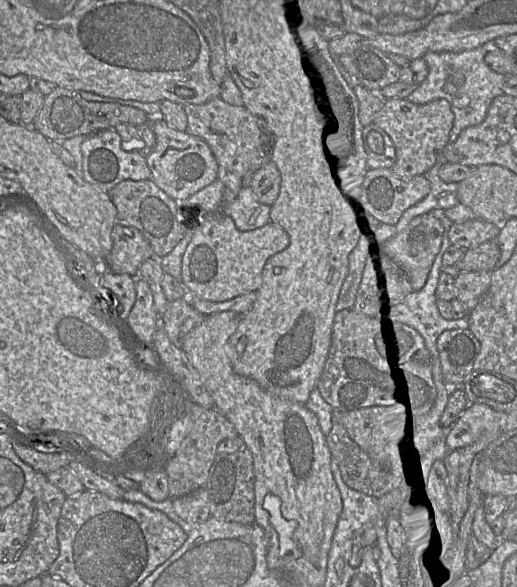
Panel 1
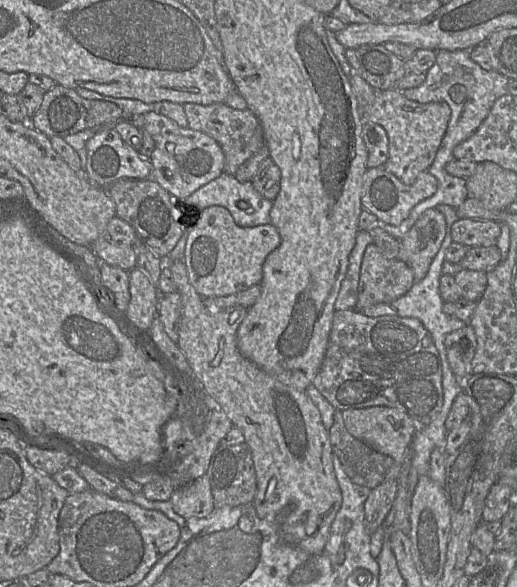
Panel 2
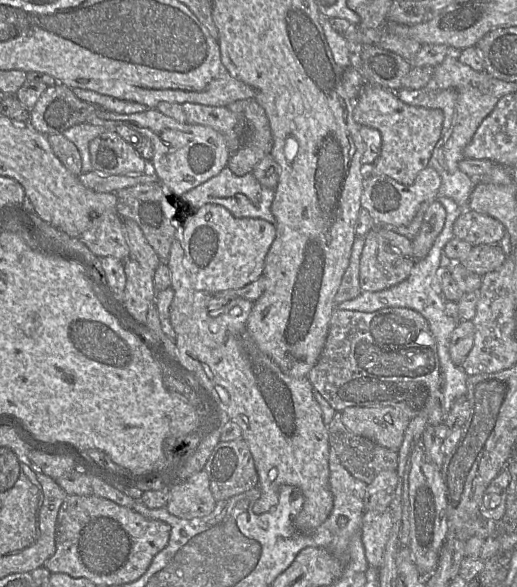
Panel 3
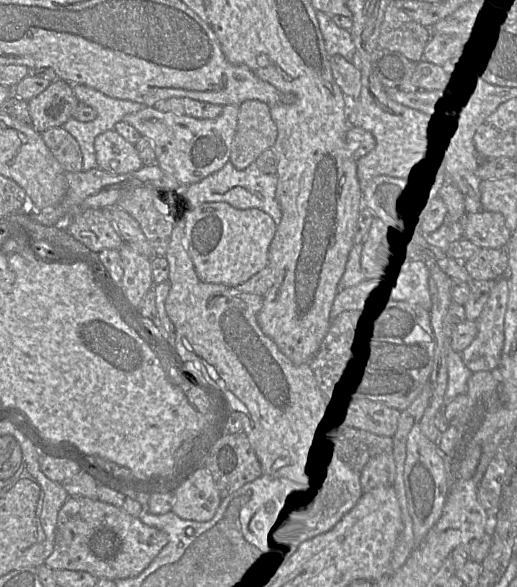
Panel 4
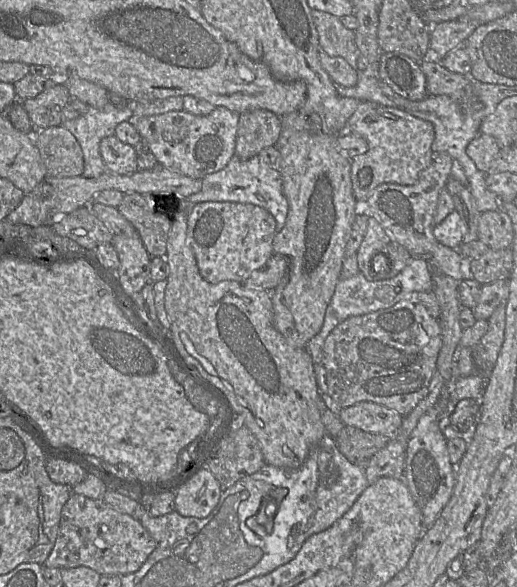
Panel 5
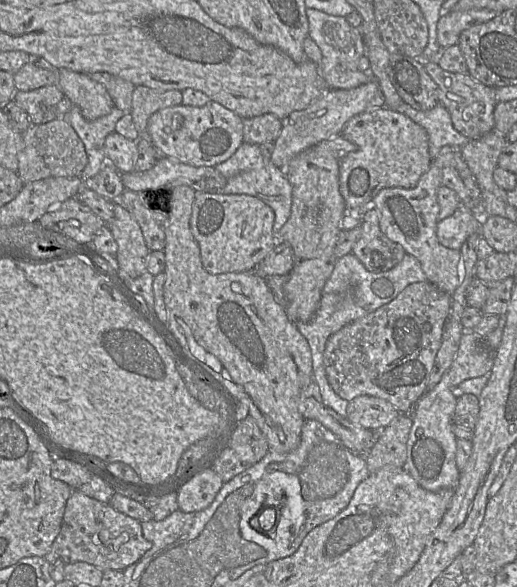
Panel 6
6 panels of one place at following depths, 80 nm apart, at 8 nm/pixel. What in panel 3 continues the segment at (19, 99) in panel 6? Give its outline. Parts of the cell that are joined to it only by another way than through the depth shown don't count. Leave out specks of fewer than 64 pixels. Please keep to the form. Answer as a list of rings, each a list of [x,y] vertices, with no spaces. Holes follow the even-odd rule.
[[[57,82],[42,93],[35,106],[30,110],[29,125],[44,135],[63,134],[65,130],[74,125],[86,123],[96,108],[101,107],[80,100],[70,87]]]

